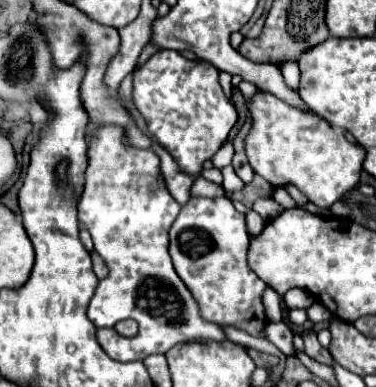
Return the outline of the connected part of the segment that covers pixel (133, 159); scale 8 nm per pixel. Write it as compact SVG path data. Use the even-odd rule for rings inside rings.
M105 125L97 131L95 139L91 141L89 145L89 165L87 165L87 171L85 171L85 189L81 193L81 199L79 199L79 205L77 205L77 211L79 211L79 221L89 229L91 237L93 237L93 243L95 243L95 251L101 255L101 259L105 261L105 265L109 267L109 277L99 281L91 301L89 301L89 307L87 307L87 317L93 321L95 327L101 327L97 331L97 339L99 344L104 349L105 353L117 361L143 361L145 357L153 355L153 353L167 353L171 347L175 347L177 343L183 343L183 341L225 341L225 333L219 325L215 323L209 323L209 321L203 321L199 317L199 311L197 311L197 303L195 299L191 297L191 293L187 291L185 283L179 279L179 275L173 271L173 263L171 263L171 255L169 255L169 227L173 225L181 205L171 197L169 189L167 189L167 183L163 179L163 173L159 169L159 157L153 153L153 151L143 151L143 149L135 149L135 147L125 147L121 143L121 127L117 125ZM123 319L135 319L139 323L139 333L135 337L123 337L119 335L114 328L117 321L123 321Z

